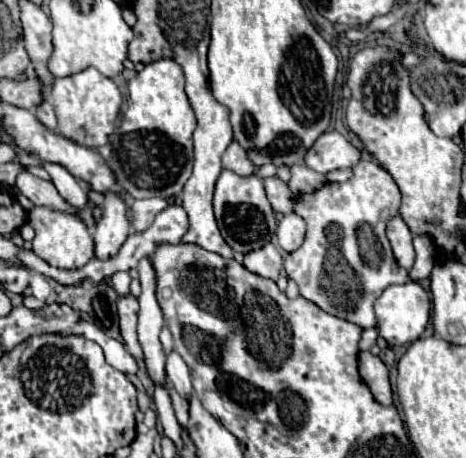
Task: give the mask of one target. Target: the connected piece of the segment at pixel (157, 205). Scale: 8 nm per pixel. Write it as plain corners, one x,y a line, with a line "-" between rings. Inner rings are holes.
140,199
140,201
134,201
130,205
130,221
132,221
134,229
138,233
146,231
152,225
156,213
160,213
166,205
168,205
166,199

